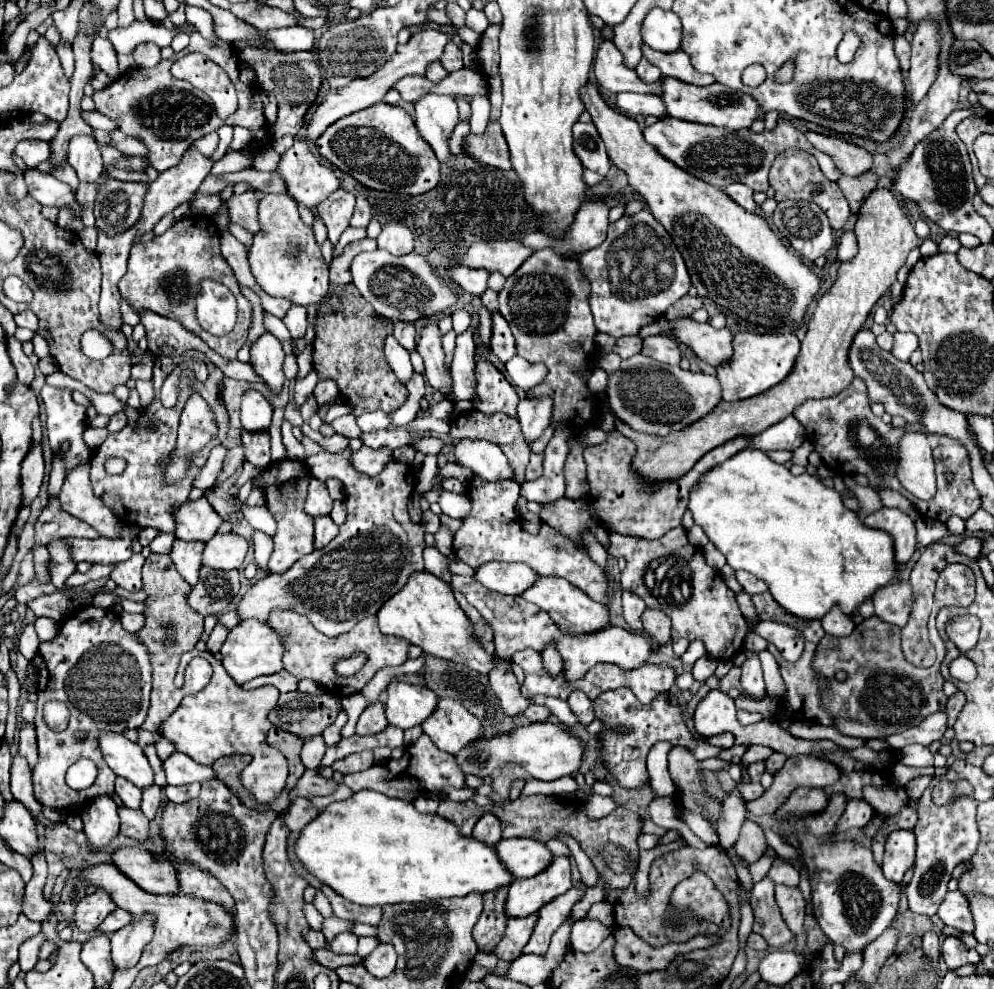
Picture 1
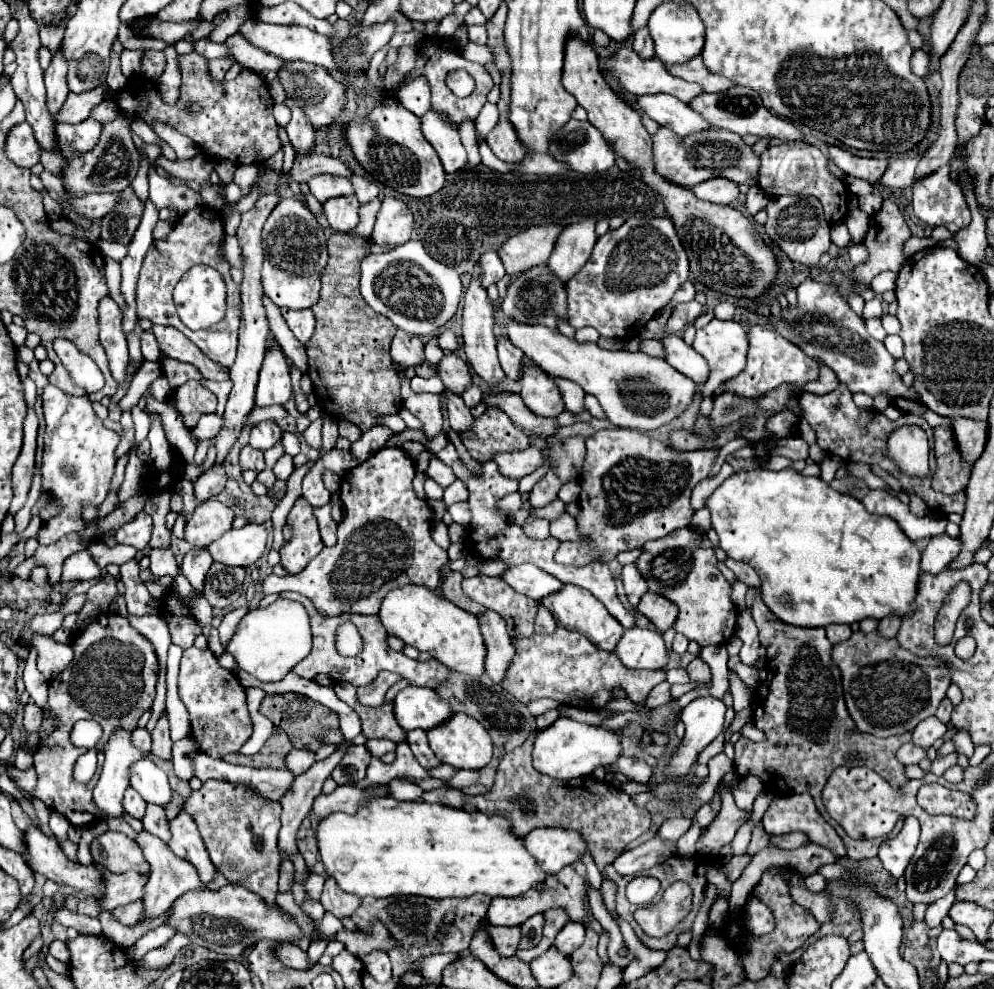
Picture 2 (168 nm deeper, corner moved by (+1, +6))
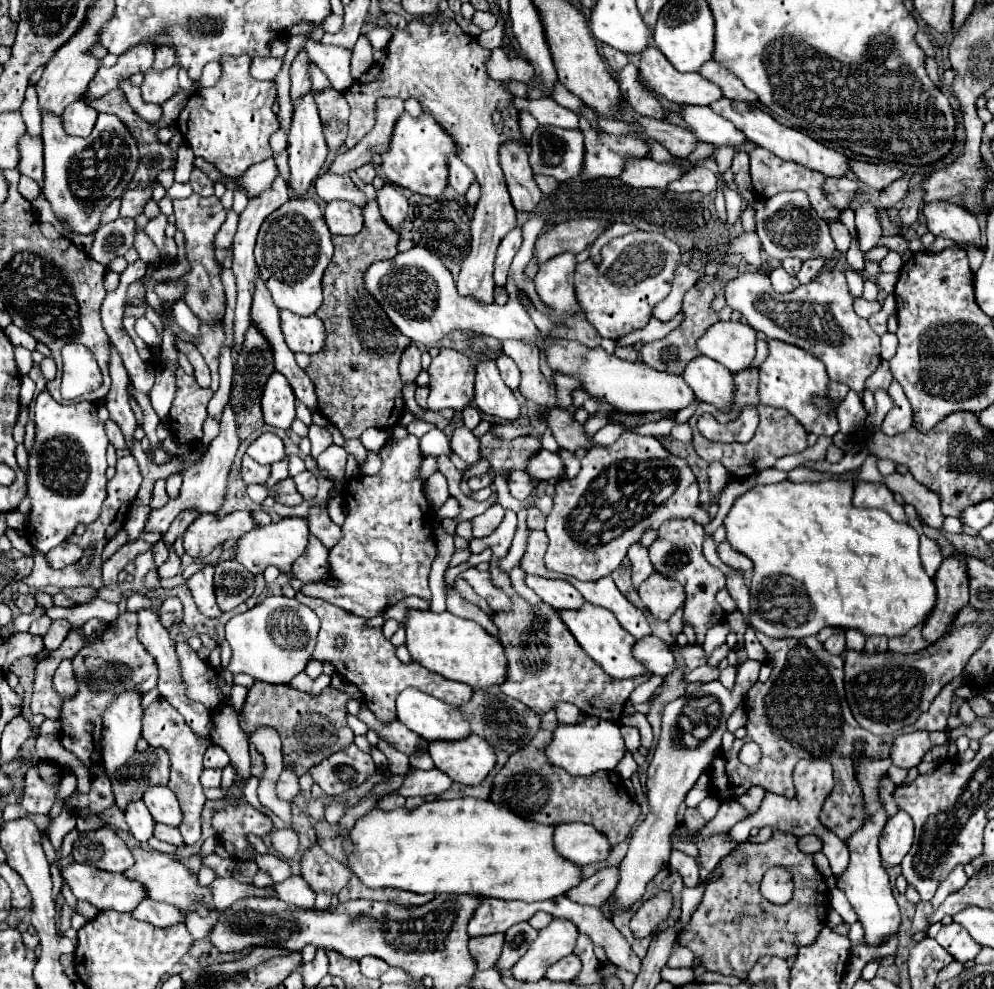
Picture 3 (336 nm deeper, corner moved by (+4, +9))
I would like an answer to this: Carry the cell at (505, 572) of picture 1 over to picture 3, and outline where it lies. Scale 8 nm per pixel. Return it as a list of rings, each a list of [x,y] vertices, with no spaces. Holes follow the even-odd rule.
[[[526,574],[526,586],[532,588],[542,598],[542,602],[550,604],[556,610],[576,608],[584,602],[582,594],[578,594],[578,590],[566,580],[550,580],[550,578]]]

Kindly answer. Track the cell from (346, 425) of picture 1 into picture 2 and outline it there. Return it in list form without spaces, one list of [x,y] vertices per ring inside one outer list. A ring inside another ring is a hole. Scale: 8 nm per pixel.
[[[339,421],[339,437],[345,437],[345,439],[349,439],[353,443],[353,441],[357,441],[361,437],[361,429],[351,425],[349,421]]]

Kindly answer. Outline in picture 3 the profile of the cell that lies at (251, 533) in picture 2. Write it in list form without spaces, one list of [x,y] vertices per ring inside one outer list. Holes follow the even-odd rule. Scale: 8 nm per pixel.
[[[282,518],[268,526],[258,526],[256,530],[250,530],[236,540],[234,560],[238,560],[252,574],[262,574],[270,564],[278,566],[280,572],[290,572],[294,558],[298,558],[298,554],[302,554],[302,550],[306,548],[308,534],[310,532],[306,526],[306,518]]]

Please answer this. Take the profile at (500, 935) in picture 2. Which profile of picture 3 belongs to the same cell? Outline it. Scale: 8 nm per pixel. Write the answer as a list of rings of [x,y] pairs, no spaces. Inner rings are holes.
[[[490,934],[490,936],[476,936],[470,938],[470,954],[472,958],[476,958],[478,968],[486,970],[486,968],[494,968],[500,954],[502,954],[502,946],[504,946],[504,934]]]

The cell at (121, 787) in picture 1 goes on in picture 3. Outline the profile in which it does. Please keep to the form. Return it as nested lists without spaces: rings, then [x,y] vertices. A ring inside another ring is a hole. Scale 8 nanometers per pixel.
[[[142,800],[128,802],[128,806],[124,808],[124,816],[126,816],[130,832],[136,840],[146,842],[152,836],[154,820],[152,820],[152,814],[150,814],[150,810],[146,810],[146,804]]]

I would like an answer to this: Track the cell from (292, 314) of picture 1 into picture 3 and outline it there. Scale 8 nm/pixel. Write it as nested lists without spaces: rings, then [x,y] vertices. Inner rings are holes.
[[[280,310],[280,322],[286,344],[290,346],[292,352],[314,354],[322,350],[326,334],[324,334],[324,324],[316,314],[298,316],[294,312]]]

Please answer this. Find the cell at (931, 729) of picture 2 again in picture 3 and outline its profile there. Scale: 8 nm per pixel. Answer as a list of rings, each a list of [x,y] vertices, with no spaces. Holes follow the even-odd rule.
[[[916,730],[912,734],[902,734],[894,740],[890,758],[896,766],[902,768],[914,768],[920,764],[922,756],[930,750],[930,732],[928,730]]]

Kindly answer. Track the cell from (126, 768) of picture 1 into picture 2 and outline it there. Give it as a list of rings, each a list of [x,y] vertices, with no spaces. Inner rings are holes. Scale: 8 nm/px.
[[[145,757],[131,767],[131,787],[147,801],[159,807],[171,803],[171,787],[163,769],[159,769],[153,759]]]

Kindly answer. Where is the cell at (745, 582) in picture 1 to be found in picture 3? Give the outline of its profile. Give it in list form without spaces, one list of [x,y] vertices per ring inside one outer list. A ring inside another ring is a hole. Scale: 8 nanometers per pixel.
[[[722,542],[722,544],[718,546],[718,556],[720,556],[720,560],[722,560],[724,564],[728,564],[728,566],[732,566],[732,568],[736,568],[736,570],[742,570],[742,572],[752,570],[750,558],[746,558],[746,556],[742,556],[740,552],[732,550],[728,542]]]

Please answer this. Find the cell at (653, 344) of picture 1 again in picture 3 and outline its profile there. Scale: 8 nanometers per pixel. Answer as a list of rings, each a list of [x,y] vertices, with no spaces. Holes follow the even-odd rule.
[[[696,356],[682,372],[686,384],[694,390],[696,398],[714,404],[718,410],[728,410],[732,402],[734,382],[732,372],[708,356]]]

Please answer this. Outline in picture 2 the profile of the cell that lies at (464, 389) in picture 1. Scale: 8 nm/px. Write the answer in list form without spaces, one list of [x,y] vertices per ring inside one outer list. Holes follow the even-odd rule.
[[[473,383],[467,391],[465,391],[465,395],[463,395],[463,401],[465,401],[465,407],[467,409],[473,409],[473,407],[477,407],[479,403],[481,403],[481,399],[483,399],[483,395],[481,395],[481,389]]]

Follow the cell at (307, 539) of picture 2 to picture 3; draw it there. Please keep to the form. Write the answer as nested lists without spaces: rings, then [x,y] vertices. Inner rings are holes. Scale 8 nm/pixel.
[[[310,536],[306,550],[292,564],[292,576],[296,576],[302,582],[326,580],[328,578],[326,558],[328,558],[328,548],[318,538]]]

